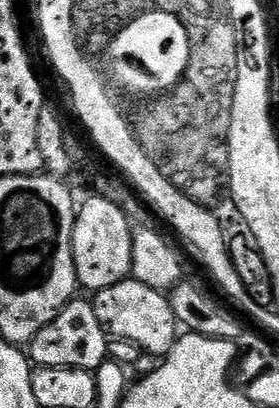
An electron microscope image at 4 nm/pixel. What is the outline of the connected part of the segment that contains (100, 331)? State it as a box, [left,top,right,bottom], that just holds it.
[29,300,109,372]

